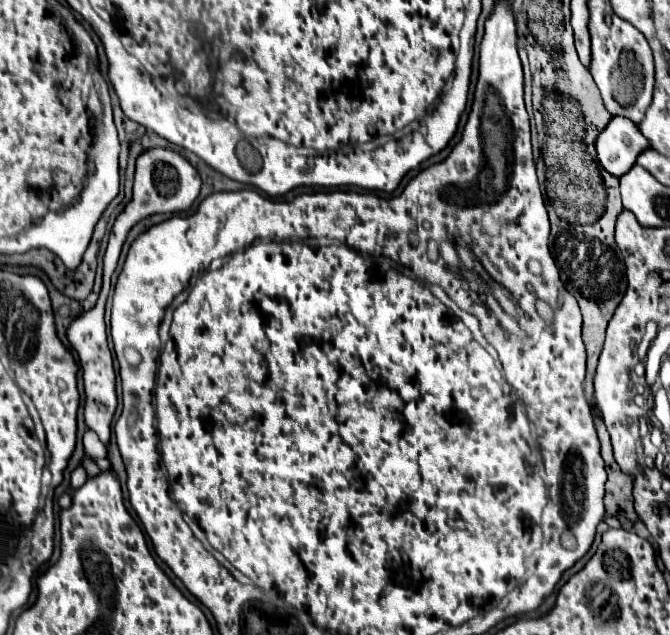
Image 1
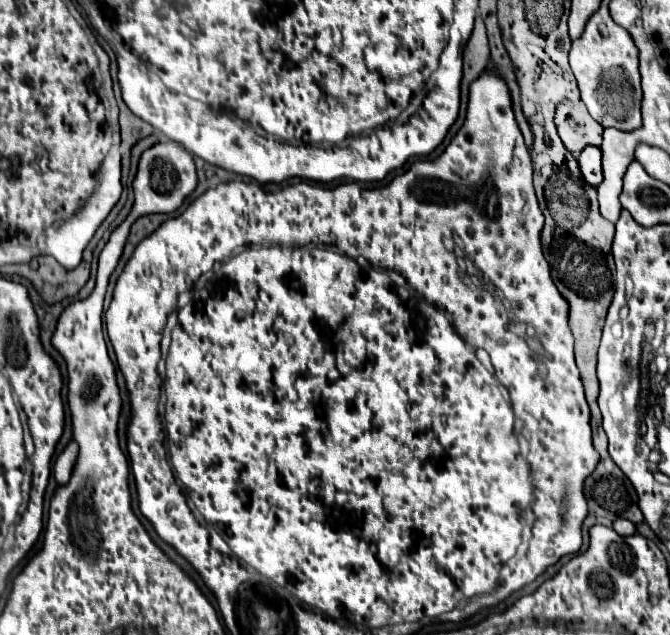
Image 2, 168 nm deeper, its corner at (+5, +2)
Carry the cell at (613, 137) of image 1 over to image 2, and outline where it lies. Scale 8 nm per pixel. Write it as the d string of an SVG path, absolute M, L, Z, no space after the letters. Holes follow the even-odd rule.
M585 148L585 150L577 156L577 162L579 162L581 178L583 178L585 184L589 184L589 186L597 186L599 180L603 180L599 148Z

